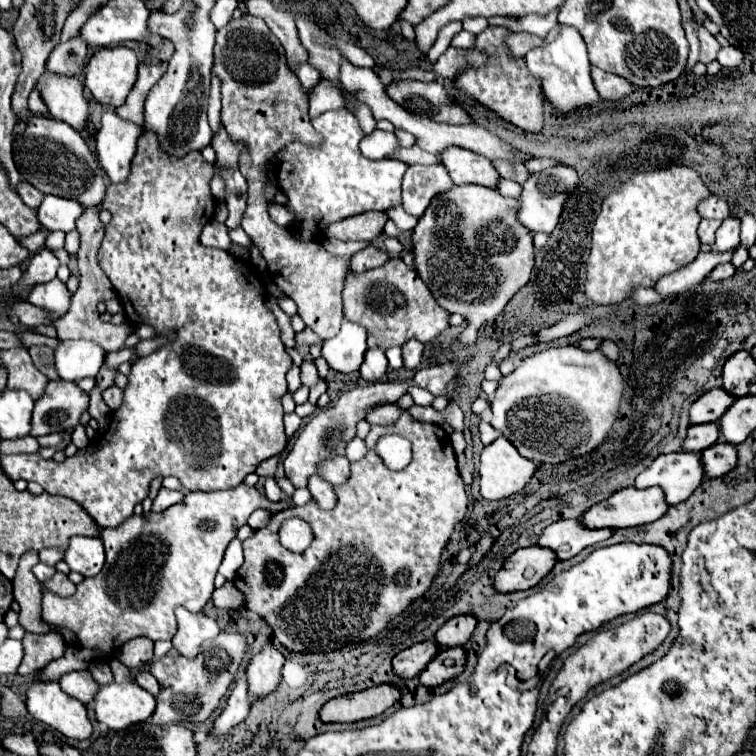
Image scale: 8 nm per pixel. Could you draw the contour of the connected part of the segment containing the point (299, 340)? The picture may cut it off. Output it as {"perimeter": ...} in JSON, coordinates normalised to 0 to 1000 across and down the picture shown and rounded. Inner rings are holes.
{"perimeter":[[[407,433],[403,434],[399,439],[393,440],[390,448],[392,448],[392,456],[389,462],[392,463],[394,463],[396,459],[401,455],[415,456],[427,452],[425,447],[417,439],[410,437],[410,434]]]}

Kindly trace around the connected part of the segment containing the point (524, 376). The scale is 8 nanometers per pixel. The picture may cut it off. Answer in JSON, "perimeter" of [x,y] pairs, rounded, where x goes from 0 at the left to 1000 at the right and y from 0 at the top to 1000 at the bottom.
{"perimeter":[[[767,458],[725,460],[693,474],[677,495],[661,503],[651,529],[653,550],[648,561],[712,616],[743,614],[788,595],[799,585],[820,550],[823,519],[820,487],[794,463],[775,466]]]}

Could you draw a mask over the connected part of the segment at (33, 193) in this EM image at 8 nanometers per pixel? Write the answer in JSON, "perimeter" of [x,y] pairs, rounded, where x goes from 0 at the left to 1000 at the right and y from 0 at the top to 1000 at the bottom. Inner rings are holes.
{"perimeter":[[[29,241],[29,243],[26,243],[24,257],[26,257],[26,262],[32,265],[32,270],[40,272],[40,275],[45,275],[45,278],[50,278],[50,272],[53,272],[53,267],[56,267],[56,262],[58,262],[58,257],[56,257],[53,251],[48,251],[45,246],[40,246],[37,241]]]}

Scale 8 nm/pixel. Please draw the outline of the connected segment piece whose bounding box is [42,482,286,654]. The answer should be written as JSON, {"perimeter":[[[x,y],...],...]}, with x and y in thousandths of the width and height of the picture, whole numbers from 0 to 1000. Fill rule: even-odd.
{"perimeter":[[[320,638],[312,646],[291,651],[249,651],[238,667],[212,680],[177,680],[159,698],[135,701],[132,712],[140,725],[140,743],[135,757],[124,765],[111,765],[103,772],[98,788],[90,791],[74,788],[71,783],[56,778],[56,820],[61,825],[95,833],[108,857],[130,860],[138,865],[153,862],[167,847],[175,847],[180,841],[193,841],[198,847],[228,847],[233,839],[230,804],[241,799],[257,812],[270,804],[283,780],[283,762],[288,757],[299,722],[312,712],[315,698],[323,696],[328,683],[341,672],[354,675],[357,680],[368,680],[378,672],[378,667],[354,664],[354,659],[347,656],[339,646]]]}

